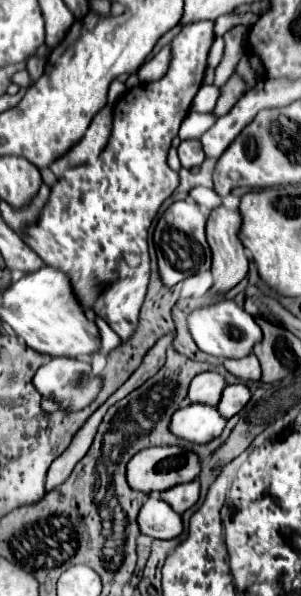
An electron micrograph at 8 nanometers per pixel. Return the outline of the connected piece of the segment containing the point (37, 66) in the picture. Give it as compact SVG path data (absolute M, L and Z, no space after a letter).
M34 56L28 60L27 70L30 74L31 79L34 81L34 83L43 74L47 58L48 56L45 58L38 58Z

